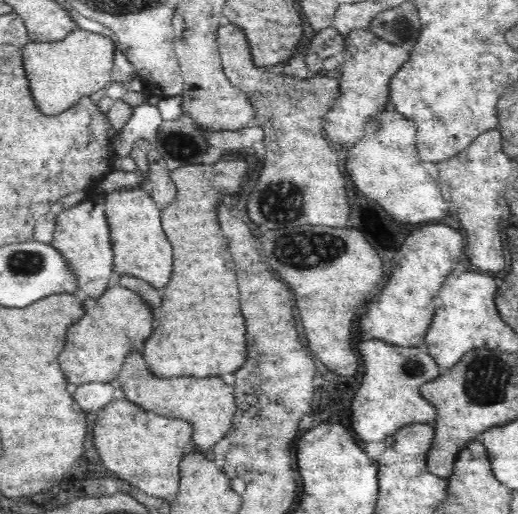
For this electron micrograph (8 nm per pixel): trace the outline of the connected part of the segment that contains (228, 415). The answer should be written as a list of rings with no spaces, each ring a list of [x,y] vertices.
[[[129,353],[118,376],[120,386],[127,400],[145,410],[169,418],[179,418],[190,422],[194,431],[193,446],[197,451],[204,452],[213,448],[231,428],[235,414],[235,398],[233,386],[227,386],[221,378],[193,378],[192,376],[173,376],[159,378],[152,373],[143,355]]]

